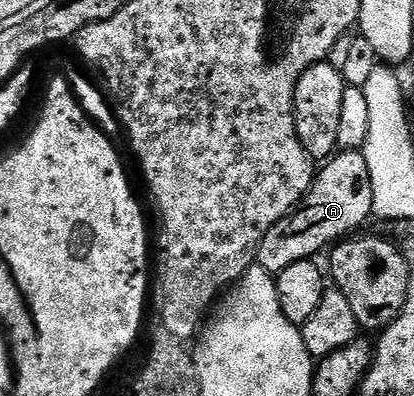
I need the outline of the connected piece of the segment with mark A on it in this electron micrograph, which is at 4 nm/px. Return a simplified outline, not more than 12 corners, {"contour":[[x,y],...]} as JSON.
{"contour":[[339,150],[265,234],[277,274],[358,233],[373,216],[362,151]]}

